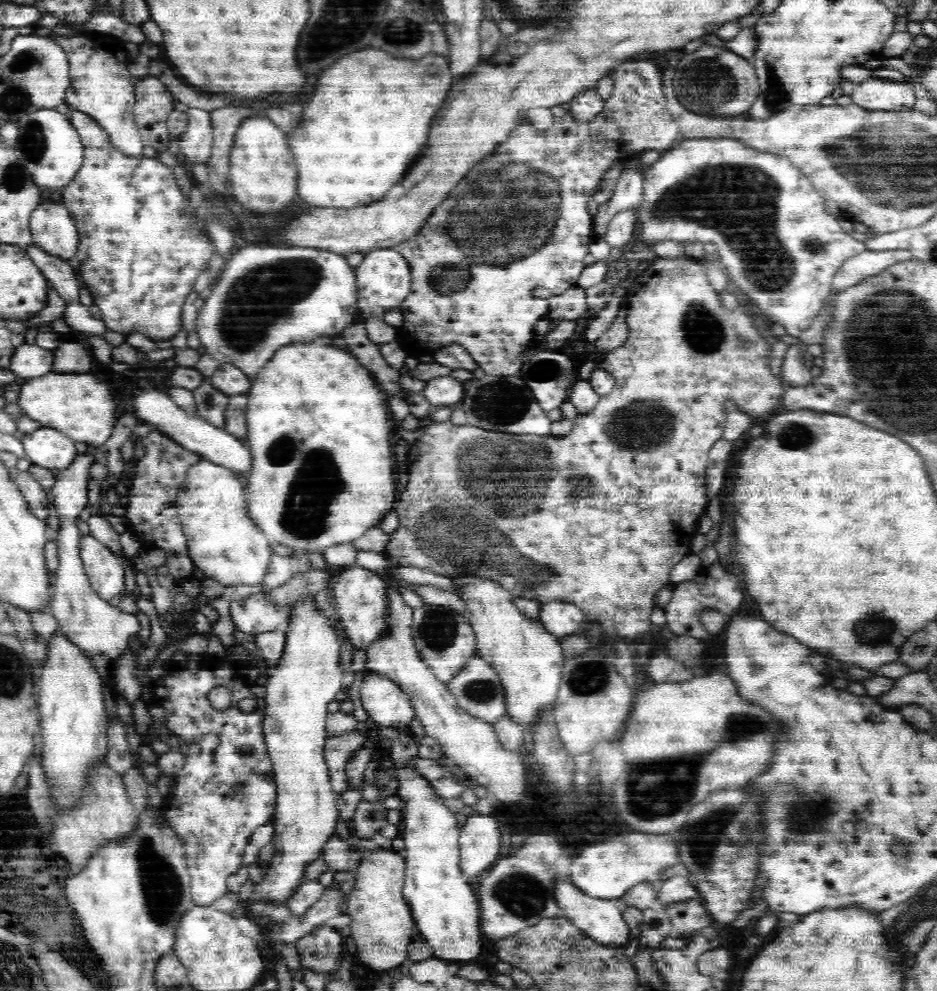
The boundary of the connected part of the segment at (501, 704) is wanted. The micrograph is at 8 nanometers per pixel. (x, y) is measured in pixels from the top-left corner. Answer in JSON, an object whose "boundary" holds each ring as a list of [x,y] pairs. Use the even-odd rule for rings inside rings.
{"boundary":[[[474,656],[463,670],[446,683],[463,710],[490,721],[492,725],[507,715],[507,696],[500,677],[488,661]]]}

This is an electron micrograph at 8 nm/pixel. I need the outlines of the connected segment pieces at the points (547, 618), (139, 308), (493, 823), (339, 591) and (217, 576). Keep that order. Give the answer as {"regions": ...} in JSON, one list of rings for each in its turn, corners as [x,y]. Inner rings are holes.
{"regions":[[[[564,601],[543,605],[539,615],[548,632],[561,639],[575,634],[587,620],[587,615],[580,607]]],[[[72,112],[72,126],[78,128],[84,146],[84,161],[76,178],[63,187],[62,202],[70,211],[79,236],[76,258],[80,262],[78,273],[84,280],[93,302],[102,311],[102,320],[114,332],[140,332],[154,341],[170,341],[182,330],[182,306],[188,292],[194,290],[196,276],[210,260],[212,243],[194,224],[186,200],[176,184],[172,169],[154,156],[130,156],[111,144],[109,134],[82,112]]],[[[492,815],[468,816],[459,832],[459,865],[468,877],[479,876],[500,856],[500,824]]],[[[356,563],[344,566],[344,570],[340,572],[338,580],[334,586],[334,600],[336,604],[330,606],[330,602],[322,604],[322,618],[325,622],[332,624],[340,624],[344,628],[344,634],[350,638],[350,642],[354,646],[358,646],[360,650],[368,648],[378,636],[390,636],[393,634],[393,626],[390,614],[391,596],[390,589],[387,588],[386,579],[372,570],[366,570],[363,566]]],[[[203,458],[193,464],[186,474],[185,484],[177,496],[177,513],[184,531],[187,554],[192,563],[202,571],[204,578],[213,579],[224,587],[235,585],[257,586],[264,581],[272,559],[270,542],[248,518],[245,494],[240,476],[226,465],[216,464]]]]}

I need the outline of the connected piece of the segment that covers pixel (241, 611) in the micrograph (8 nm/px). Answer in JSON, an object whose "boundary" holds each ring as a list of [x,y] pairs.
{"boundary":[[[266,593],[254,594],[230,603],[230,615],[237,631],[258,635],[268,630],[276,631],[280,624],[288,622],[290,608],[268,603]]]}

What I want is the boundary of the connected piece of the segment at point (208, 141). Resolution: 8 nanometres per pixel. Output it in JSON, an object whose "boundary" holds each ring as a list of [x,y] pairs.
{"boundary":[[[189,108],[187,111],[189,124],[186,132],[178,140],[180,154],[188,162],[206,163],[211,159],[213,146],[213,128],[210,113],[198,108]]]}

